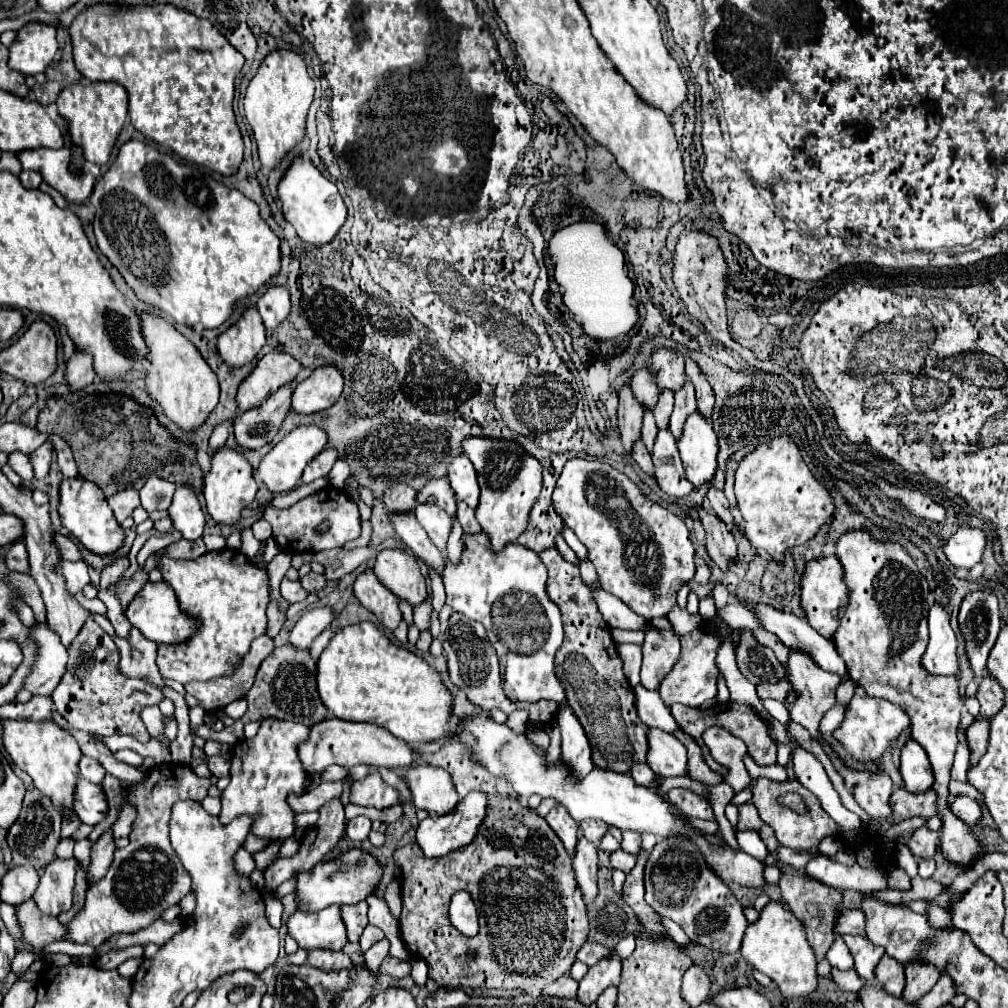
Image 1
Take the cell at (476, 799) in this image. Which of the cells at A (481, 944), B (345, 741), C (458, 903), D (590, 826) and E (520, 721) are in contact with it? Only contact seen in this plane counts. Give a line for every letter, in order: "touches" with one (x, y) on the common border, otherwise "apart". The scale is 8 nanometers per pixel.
A: touches (459, 847)
B: apart
C: apart
D: apart
E: apart

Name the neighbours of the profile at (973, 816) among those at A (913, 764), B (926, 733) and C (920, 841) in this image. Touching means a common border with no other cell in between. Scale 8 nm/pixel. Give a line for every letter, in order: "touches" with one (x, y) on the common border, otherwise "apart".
A: apart
B: touches (958, 817)
C: apart

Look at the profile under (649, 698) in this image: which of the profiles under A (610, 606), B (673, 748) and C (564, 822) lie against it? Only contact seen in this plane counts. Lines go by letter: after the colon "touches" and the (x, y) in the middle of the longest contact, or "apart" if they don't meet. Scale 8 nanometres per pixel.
A: apart
B: touches (660, 729)
C: apart

